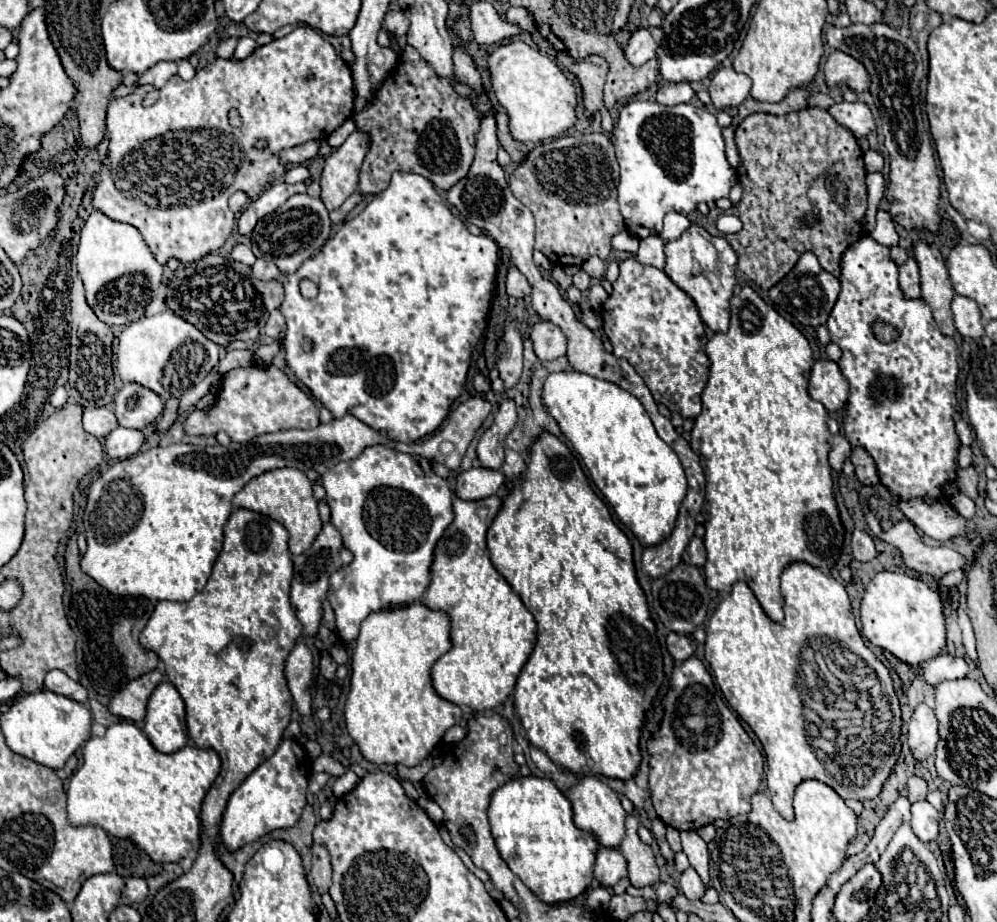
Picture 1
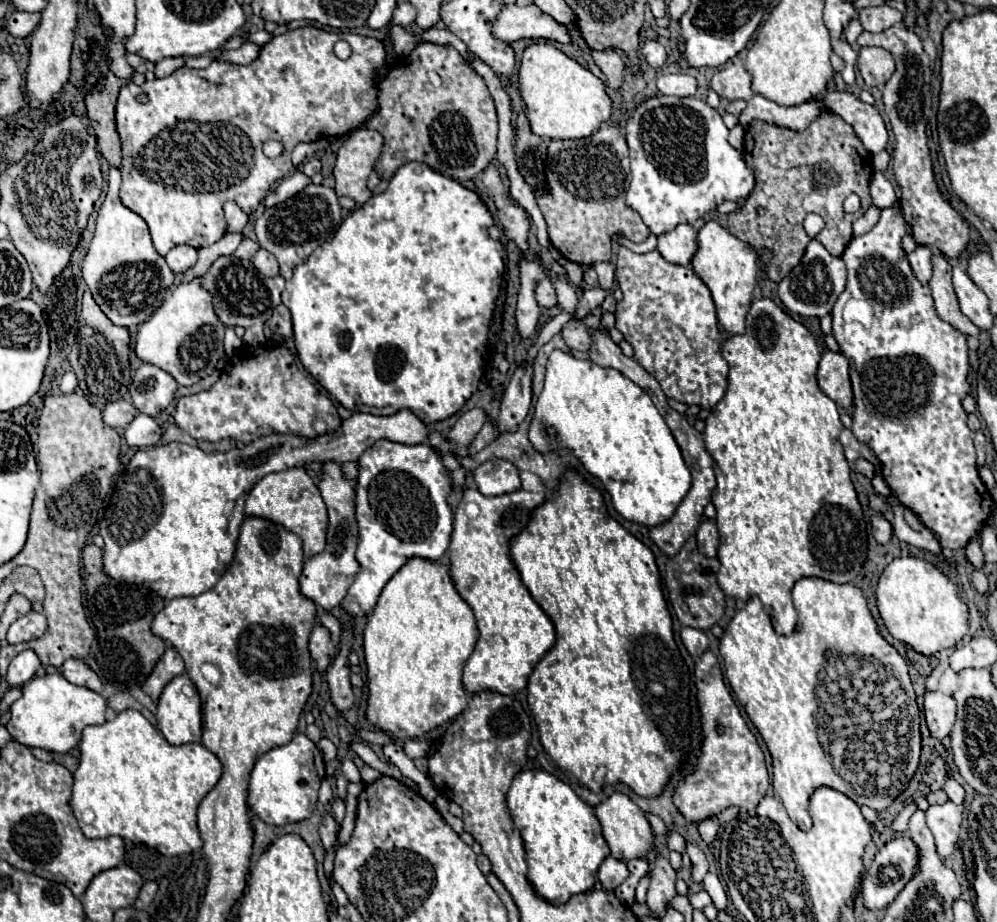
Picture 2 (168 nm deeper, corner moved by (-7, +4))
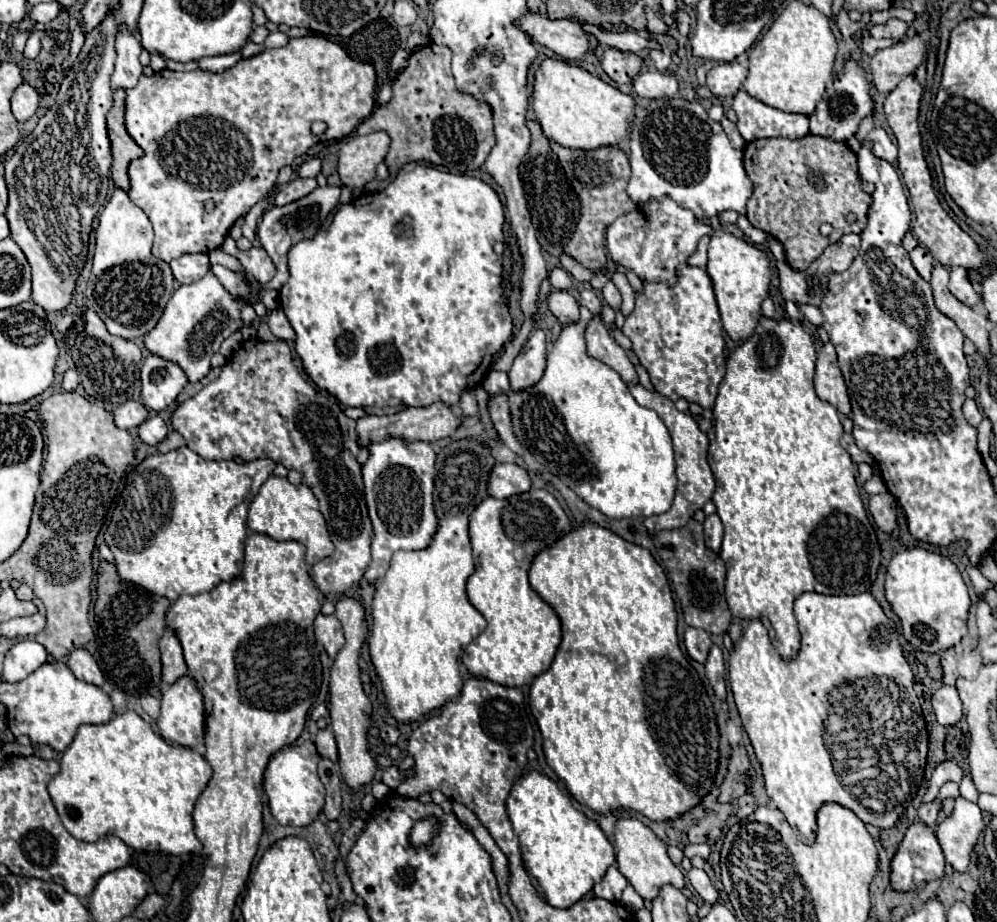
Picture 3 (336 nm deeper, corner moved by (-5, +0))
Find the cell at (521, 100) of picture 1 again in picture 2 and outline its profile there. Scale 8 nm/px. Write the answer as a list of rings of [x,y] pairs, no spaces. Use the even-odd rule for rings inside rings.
[[[548,41],[526,47],[520,63],[520,91],[528,107],[528,121],[542,139],[584,139],[612,117],[606,85]]]

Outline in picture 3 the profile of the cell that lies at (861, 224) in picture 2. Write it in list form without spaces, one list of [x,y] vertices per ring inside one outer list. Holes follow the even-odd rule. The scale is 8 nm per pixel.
[[[850,233],[844,235],[838,243],[830,245],[828,249],[824,249],[824,253],[812,261],[812,265],[806,271],[794,271],[792,267],[788,267],[788,263],[782,259],[776,263],[778,273],[780,273],[780,293],[784,301],[792,301],[796,305],[814,305],[820,307],[824,295],[828,293],[828,283],[830,283],[830,275],[834,273],[842,273],[850,267],[850,263],[854,261],[854,257],[858,255],[858,247],[860,247],[862,235],[860,233]]]

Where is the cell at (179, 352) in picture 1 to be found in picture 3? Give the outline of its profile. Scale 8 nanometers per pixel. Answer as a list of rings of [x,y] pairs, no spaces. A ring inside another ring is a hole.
[[[212,271],[200,281],[180,285],[170,297],[156,327],[144,335],[146,349],[170,363],[176,363],[190,383],[202,381],[210,371],[210,359],[220,349],[222,341],[240,327],[240,307],[234,297],[220,285]]]

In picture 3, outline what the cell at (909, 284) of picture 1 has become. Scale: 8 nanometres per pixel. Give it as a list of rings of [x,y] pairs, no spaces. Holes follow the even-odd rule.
[[[918,245],[914,251],[910,251],[910,259],[912,259],[912,265],[918,271],[918,275],[924,281],[928,281],[930,279],[930,271],[932,271],[932,261],[934,261],[932,255],[930,255],[930,251],[926,247]]]

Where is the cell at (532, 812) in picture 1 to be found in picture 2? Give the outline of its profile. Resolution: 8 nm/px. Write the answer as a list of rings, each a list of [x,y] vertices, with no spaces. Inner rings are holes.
[[[524,769],[516,775],[512,781],[512,787],[508,791],[508,809],[512,813],[514,825],[518,827],[522,841],[524,841],[524,851],[526,851],[526,863],[528,863],[528,881],[536,889],[540,897],[554,905],[568,903],[572,895],[590,891],[594,883],[598,881],[598,867],[600,863],[610,855],[608,843],[602,835],[600,821],[594,815],[594,809],[584,803],[570,785],[560,781],[558,777],[550,775],[544,769]]]

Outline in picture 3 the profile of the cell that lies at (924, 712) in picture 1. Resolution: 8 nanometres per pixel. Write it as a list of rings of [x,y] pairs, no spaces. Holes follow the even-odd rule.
[[[942,685],[938,691],[932,693],[930,701],[932,701],[932,709],[934,709],[934,715],[936,715],[936,721],[942,727],[956,725],[962,719],[962,703],[960,703],[956,687]]]

